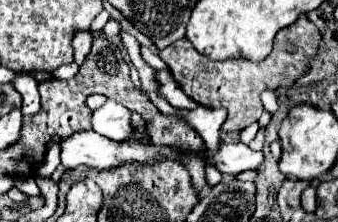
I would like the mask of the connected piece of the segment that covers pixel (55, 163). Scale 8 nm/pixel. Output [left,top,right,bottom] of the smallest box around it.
[35,145,59,179]

